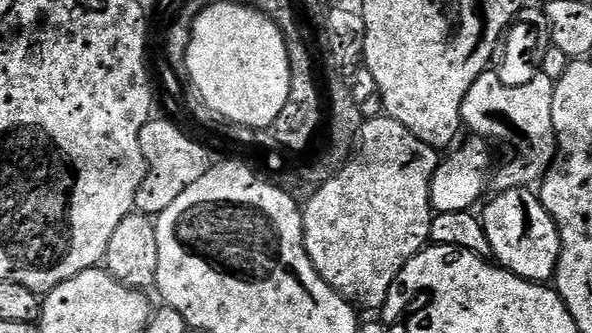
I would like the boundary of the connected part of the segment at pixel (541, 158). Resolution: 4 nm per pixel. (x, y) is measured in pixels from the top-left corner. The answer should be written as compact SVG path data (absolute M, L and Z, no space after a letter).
M497 71L481 73L479 79L471 83L471 91L467 91L461 108L462 126L486 142L498 141L501 145L510 145L517 152L517 158L510 165L503 166L498 173L496 170L495 185L498 190L532 186L540 182L548 170L551 150L555 145L551 119L554 84L554 81L539 71L523 86L507 86L500 81Z

